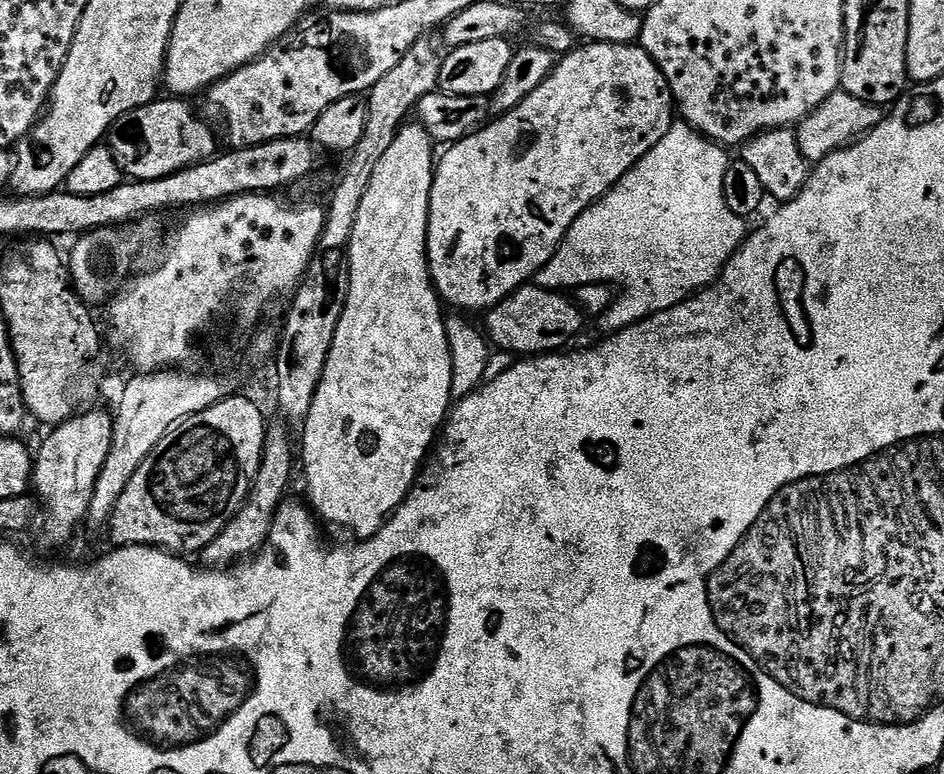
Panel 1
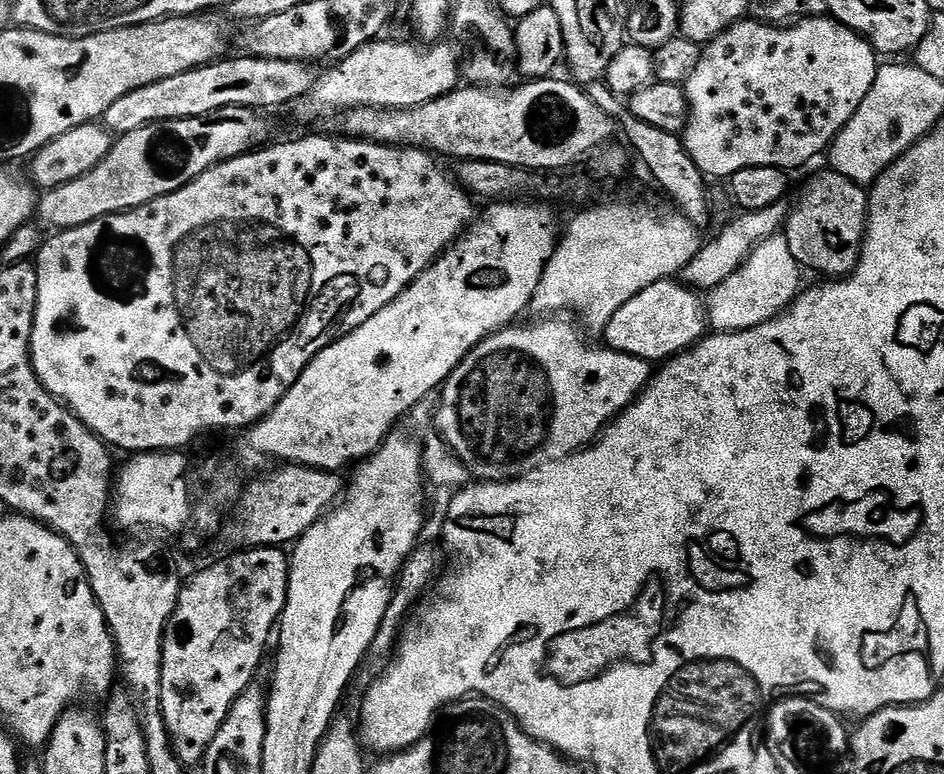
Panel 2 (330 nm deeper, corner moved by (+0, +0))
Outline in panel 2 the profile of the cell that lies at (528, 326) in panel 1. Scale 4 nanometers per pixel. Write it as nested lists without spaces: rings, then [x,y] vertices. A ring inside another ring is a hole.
[[[669,278],[646,286],[628,302],[618,306],[604,327],[602,339],[615,352],[625,352],[639,360],[663,362],[691,348],[705,335],[706,308],[701,297],[679,279]]]

